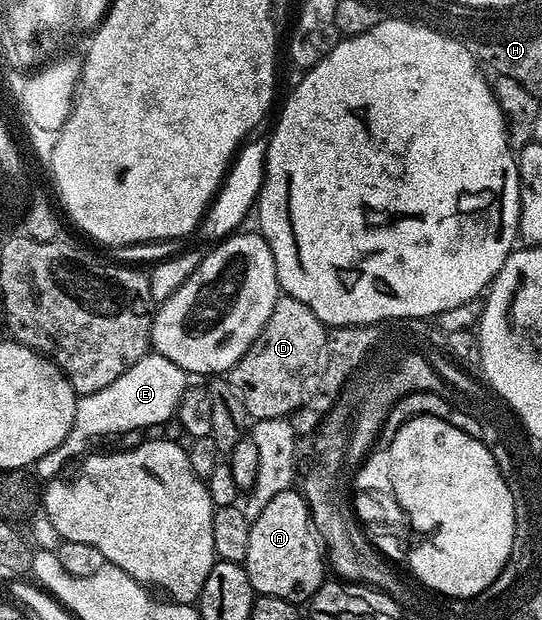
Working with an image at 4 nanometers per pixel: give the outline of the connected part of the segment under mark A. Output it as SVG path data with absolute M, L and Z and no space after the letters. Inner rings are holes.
M296 488L275 495L275 499L271 499L267 507L263 507L261 514L252 518L249 530L251 539L247 543L247 555L243 564L251 579L254 594L279 596L294 603L308 602L327 579L327 565L323 560L321 539L317 535L317 530L313 528L313 517L309 514L309 505L305 502L304 496Z

